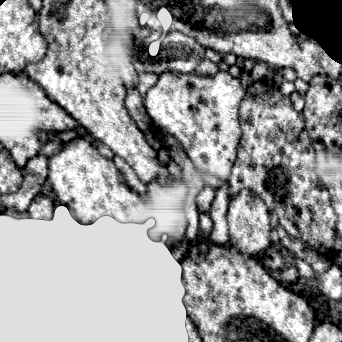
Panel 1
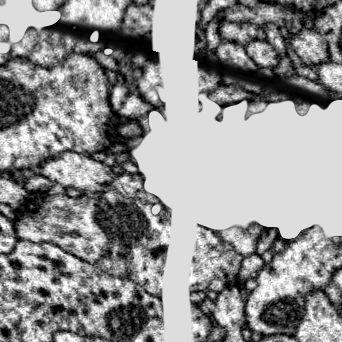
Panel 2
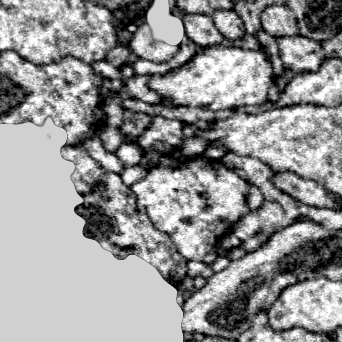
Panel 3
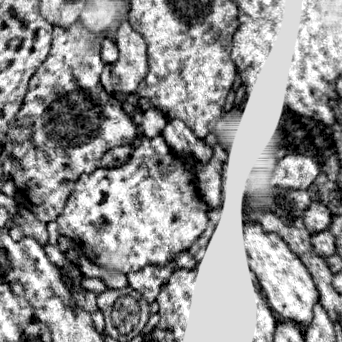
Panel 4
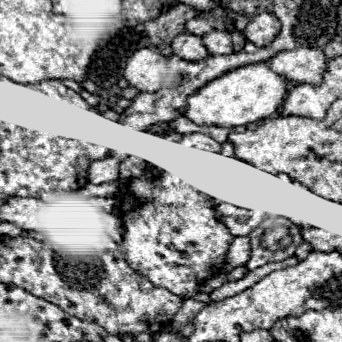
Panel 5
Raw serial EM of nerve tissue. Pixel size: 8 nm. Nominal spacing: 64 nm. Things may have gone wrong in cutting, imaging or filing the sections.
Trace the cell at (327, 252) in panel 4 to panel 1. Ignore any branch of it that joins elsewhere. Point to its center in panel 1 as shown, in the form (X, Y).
(41, 207)

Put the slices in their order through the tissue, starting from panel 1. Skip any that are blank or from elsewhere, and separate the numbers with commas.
1, 3, 2, 5, 4

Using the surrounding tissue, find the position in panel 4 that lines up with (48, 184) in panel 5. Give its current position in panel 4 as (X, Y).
(163, 84)

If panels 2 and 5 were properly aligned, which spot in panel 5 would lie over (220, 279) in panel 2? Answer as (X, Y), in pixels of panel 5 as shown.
(154, 324)

